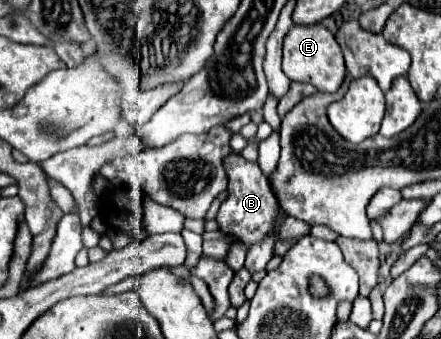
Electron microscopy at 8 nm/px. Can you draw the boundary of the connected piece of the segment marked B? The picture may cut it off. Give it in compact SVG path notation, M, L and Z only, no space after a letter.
M232 154L226 158L226 172L228 172L228 200L220 206L218 212L218 224L220 232L224 234L236 234L240 240L248 246L254 242L260 242L266 238L266 234L272 230L276 214L278 214L278 202L274 192L270 190L270 184L266 176L262 174L260 166L256 162L244 160L240 154Z

